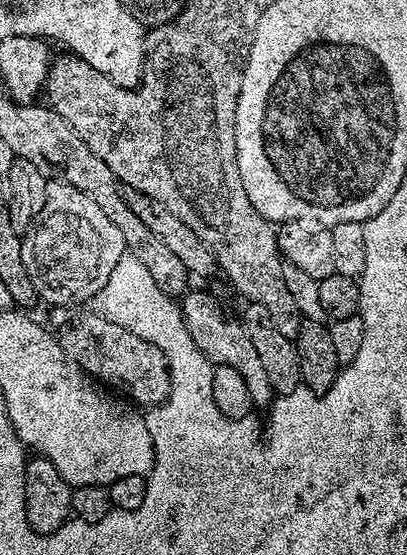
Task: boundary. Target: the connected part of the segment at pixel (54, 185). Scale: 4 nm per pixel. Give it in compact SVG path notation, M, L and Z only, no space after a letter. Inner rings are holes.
M55 178L48 180L46 204L20 245L22 266L34 282L37 297L48 304L84 304L91 296L99 297L118 258L126 255L122 230L102 214L98 202L73 184Z

